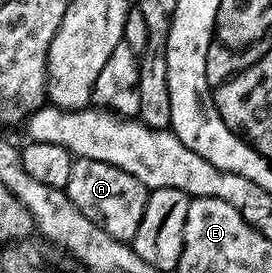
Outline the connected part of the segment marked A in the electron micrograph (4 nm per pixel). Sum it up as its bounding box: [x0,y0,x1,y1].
[65,158,148,243]

